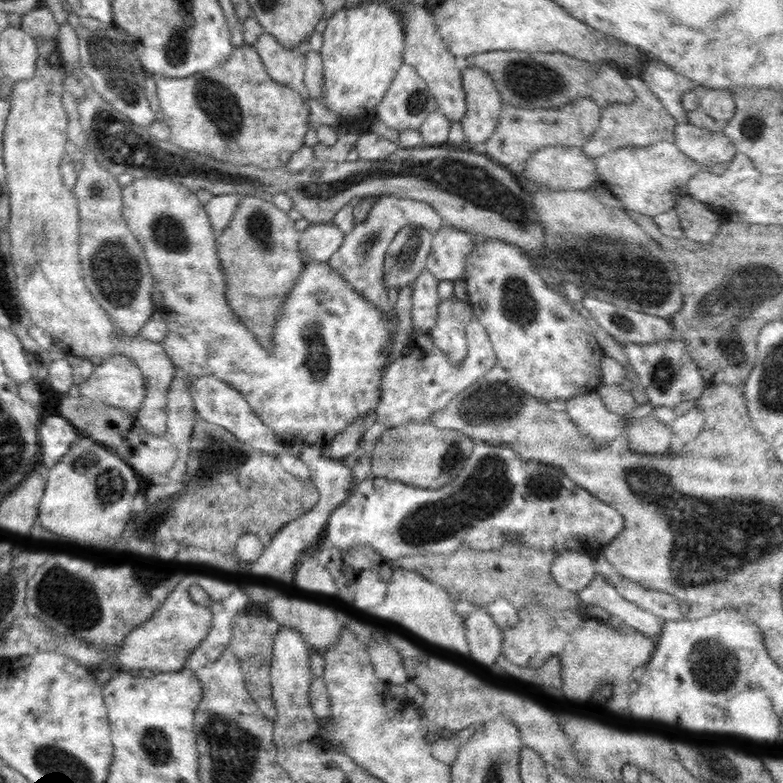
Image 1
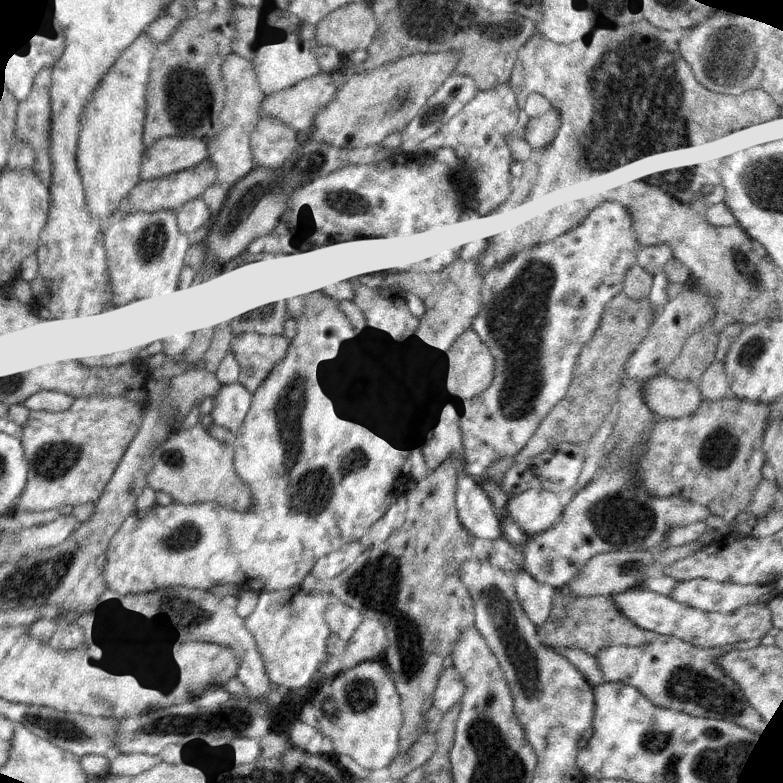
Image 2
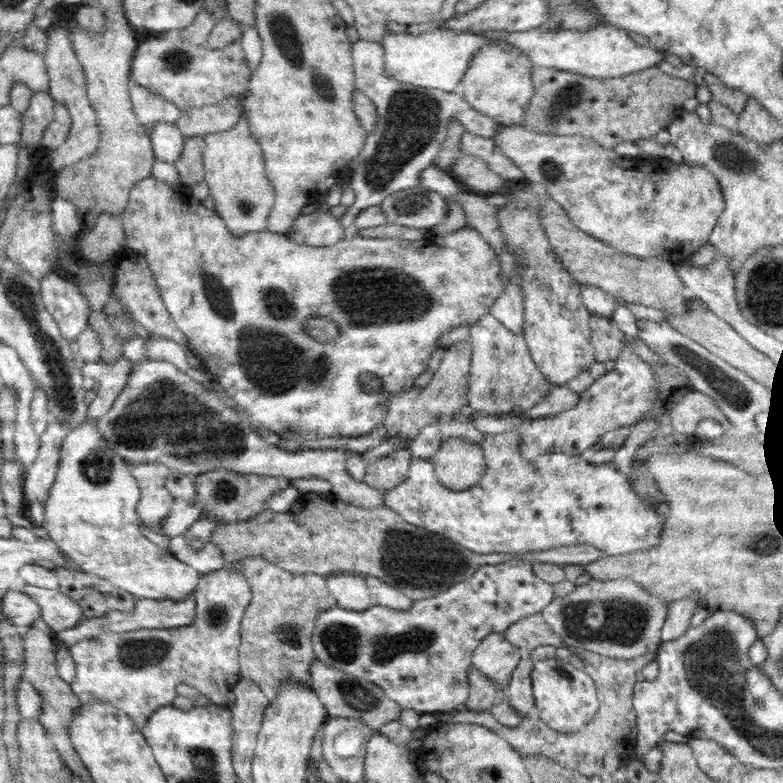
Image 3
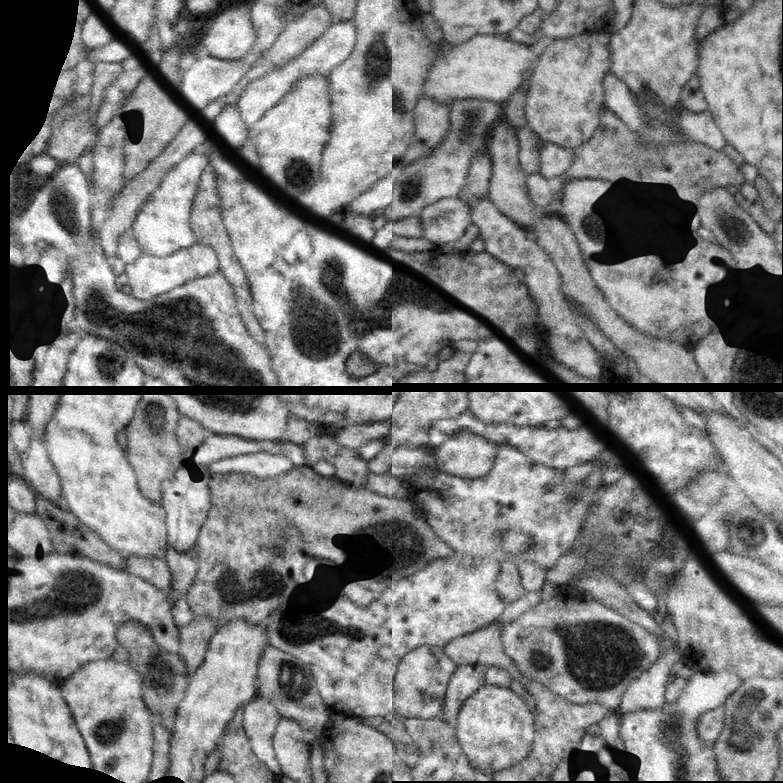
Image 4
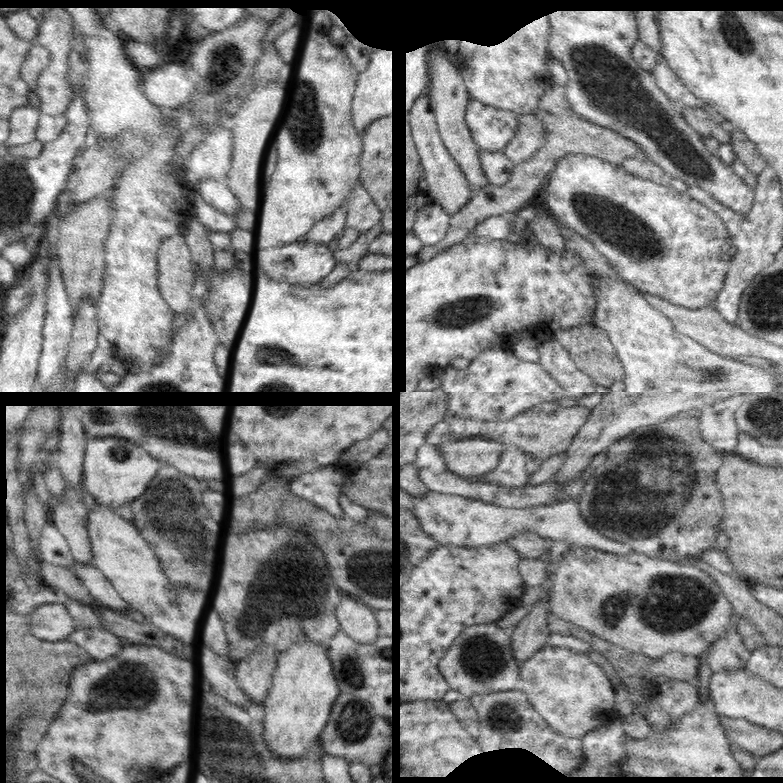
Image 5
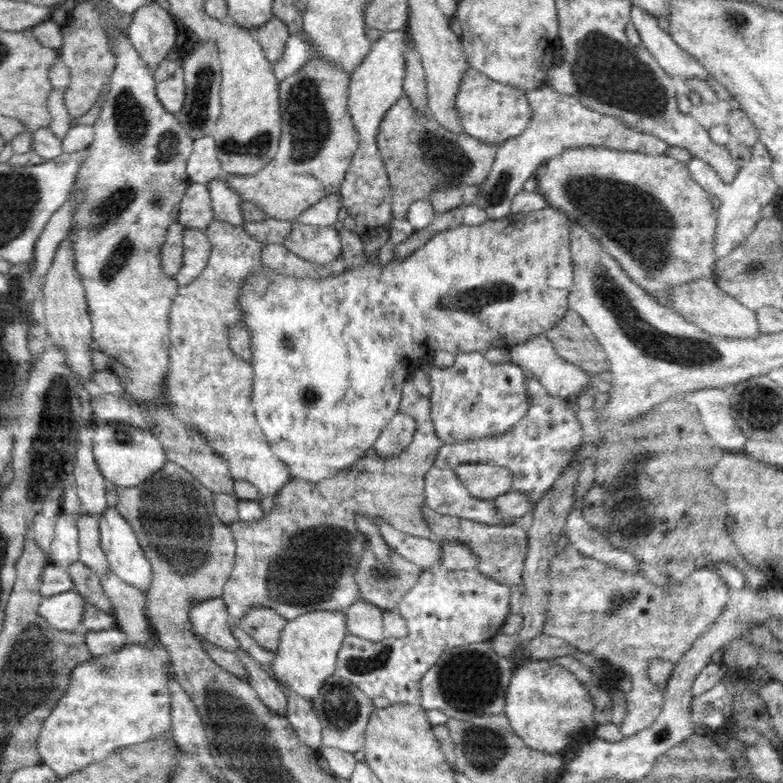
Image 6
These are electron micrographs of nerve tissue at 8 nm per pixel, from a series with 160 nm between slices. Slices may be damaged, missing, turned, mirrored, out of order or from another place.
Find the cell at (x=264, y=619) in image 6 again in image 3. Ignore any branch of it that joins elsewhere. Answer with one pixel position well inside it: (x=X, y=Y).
(x=248, y=714)

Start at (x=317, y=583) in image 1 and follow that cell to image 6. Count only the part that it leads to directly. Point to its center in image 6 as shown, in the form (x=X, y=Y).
(x=364, y=620)

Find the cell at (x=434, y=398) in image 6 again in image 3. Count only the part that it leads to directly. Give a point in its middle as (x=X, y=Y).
(x=502, y=376)

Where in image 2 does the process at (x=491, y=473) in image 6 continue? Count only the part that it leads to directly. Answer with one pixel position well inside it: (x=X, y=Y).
(x=464, y=373)

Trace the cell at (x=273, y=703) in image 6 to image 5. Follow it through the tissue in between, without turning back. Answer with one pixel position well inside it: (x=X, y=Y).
(x=217, y=671)

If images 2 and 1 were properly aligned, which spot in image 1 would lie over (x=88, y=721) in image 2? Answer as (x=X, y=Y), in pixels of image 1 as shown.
(x=1, y=245)

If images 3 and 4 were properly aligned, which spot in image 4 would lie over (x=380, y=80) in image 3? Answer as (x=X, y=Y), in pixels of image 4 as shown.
(x=449, y=79)

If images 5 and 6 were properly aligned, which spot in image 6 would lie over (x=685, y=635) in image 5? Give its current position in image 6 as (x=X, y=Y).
(x=669, y=646)

